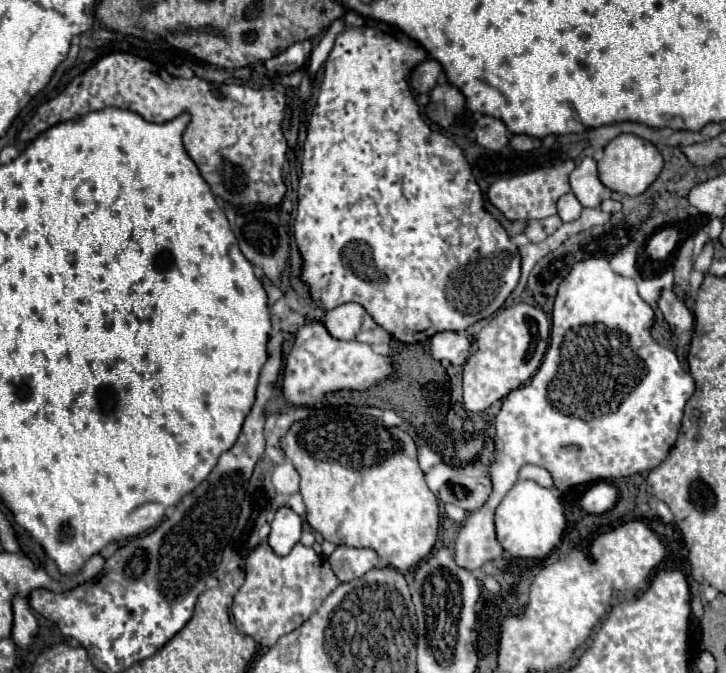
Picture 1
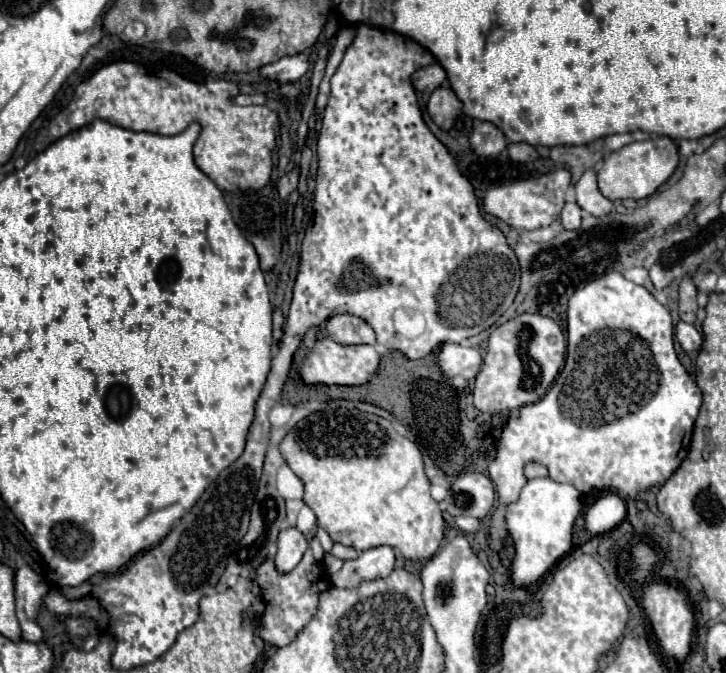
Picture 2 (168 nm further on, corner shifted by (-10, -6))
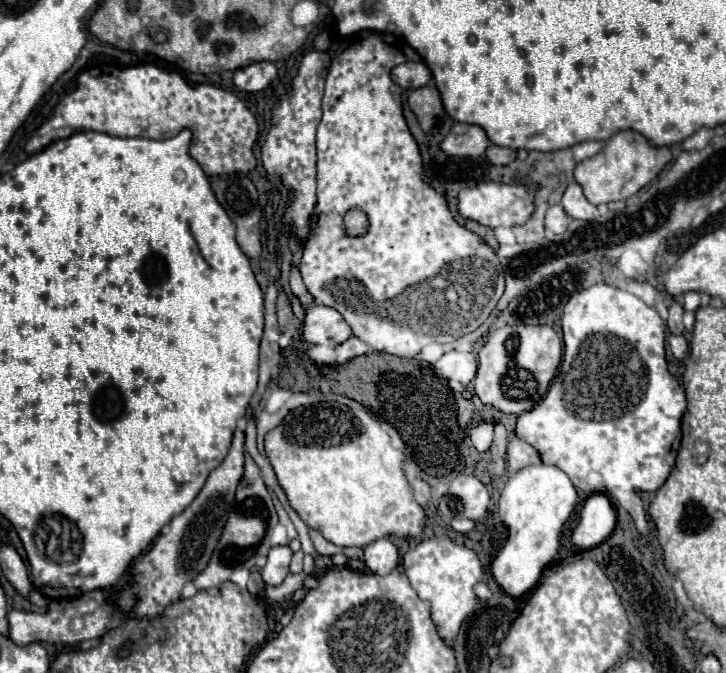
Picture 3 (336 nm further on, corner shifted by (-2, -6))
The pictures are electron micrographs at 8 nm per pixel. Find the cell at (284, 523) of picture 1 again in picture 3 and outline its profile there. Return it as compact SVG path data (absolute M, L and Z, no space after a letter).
M288 545L272 547L268 553L268 561L262 569L264 583L266 585L280 585L284 581L284 577L288 575L290 559L292 559L292 549Z

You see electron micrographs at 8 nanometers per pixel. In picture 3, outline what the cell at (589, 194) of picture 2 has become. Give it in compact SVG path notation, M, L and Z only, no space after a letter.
M572 181L572 183L568 185L568 189L566 189L564 197L562 197L562 207L564 207L564 211L566 211L570 217L574 217L574 219L584 219L584 221L588 221L588 219L594 219L594 217L598 215L598 207L592 205L592 203L586 199L582 187L580 187L576 181Z

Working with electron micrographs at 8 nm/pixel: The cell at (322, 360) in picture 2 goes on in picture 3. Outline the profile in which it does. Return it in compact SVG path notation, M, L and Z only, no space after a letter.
M350 337L348 341L344 341L344 343L340 343L340 345L336 347L336 359L334 359L332 365L344 365L344 363L348 363L350 359L360 357L360 355L366 355L366 353L370 353L370 351L372 351L372 347L368 347L368 343L360 341L358 337Z

